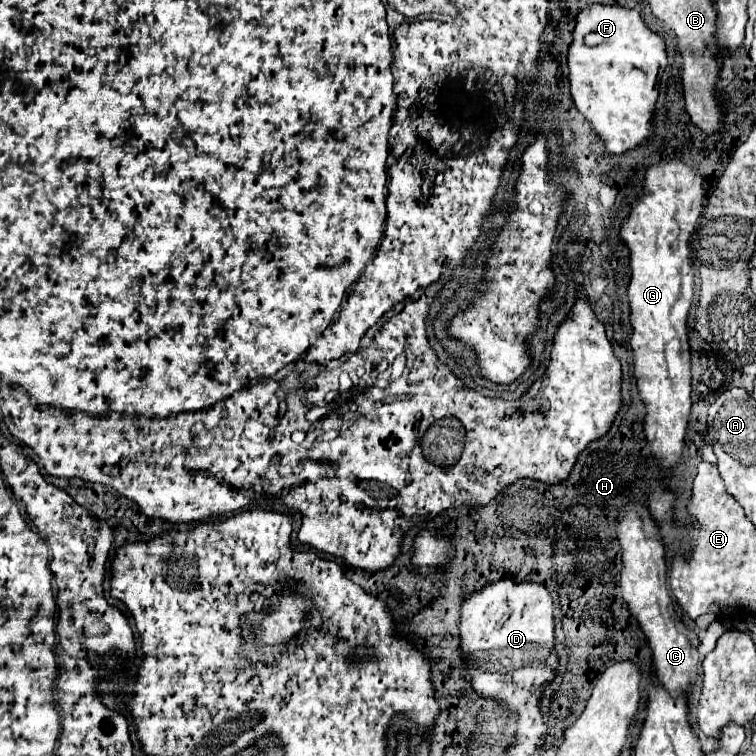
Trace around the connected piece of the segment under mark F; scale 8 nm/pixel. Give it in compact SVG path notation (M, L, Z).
M590 5L578 13L578 23L574 29L574 41L568 51L570 67L570 87L572 99L578 111L590 121L606 143L606 151L622 155L636 149L654 137L654 109L658 101L658 73L666 63L666 43L660 35L646 27L636 9L626 9L620 5Z

